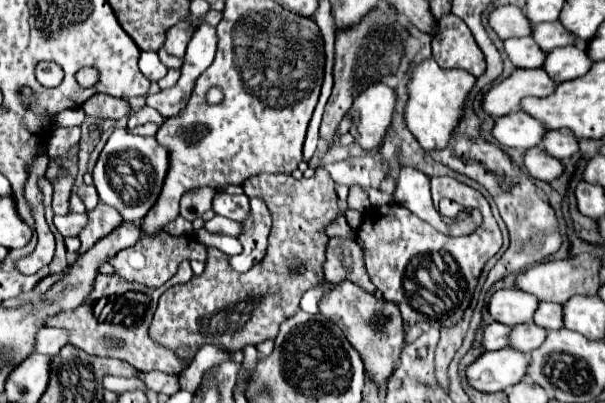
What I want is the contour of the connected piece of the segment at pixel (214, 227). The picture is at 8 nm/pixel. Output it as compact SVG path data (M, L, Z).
M215 215L211 221L205 223L205 229L209 233L219 233L219 235L231 235L231 237L237 237L241 233L241 223L235 223L227 217L219 217Z

